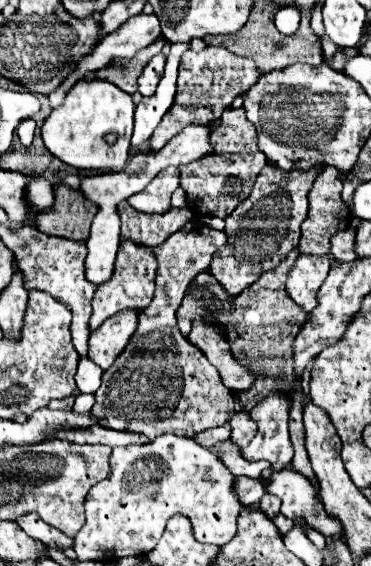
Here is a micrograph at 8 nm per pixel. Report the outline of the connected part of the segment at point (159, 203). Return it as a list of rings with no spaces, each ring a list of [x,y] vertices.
[[[165,168],[159,176],[139,194],[127,198],[127,202],[141,212],[167,212],[171,206],[171,194],[179,186],[179,168]]]

